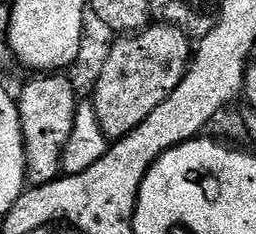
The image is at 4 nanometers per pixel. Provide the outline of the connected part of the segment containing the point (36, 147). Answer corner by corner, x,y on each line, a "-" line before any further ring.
46,74
32,79
18,94
16,103
25,140
27,181
38,187
61,175
64,152
73,132
80,98
67,75

